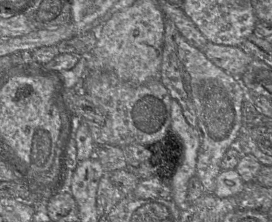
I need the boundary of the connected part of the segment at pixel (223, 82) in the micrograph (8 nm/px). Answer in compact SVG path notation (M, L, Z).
M164 16L164 43L162 48L159 80L172 99L181 106L188 124L198 130L201 144L198 150L196 176L205 194L213 194L220 163L226 151L236 145L244 129L242 103L247 92L240 80L216 65L203 52L190 45L175 24Z

